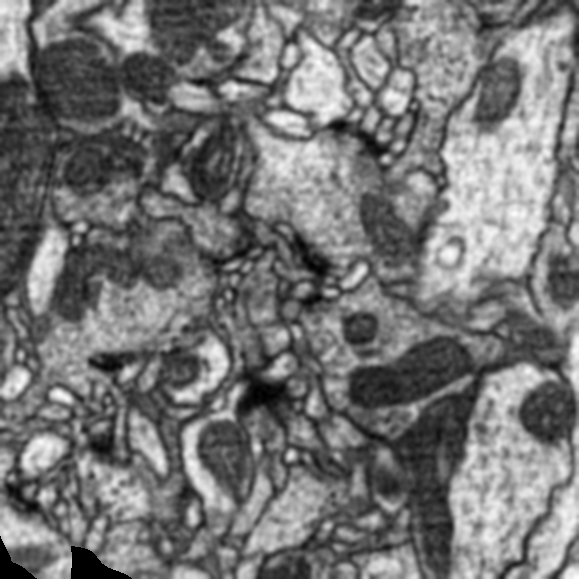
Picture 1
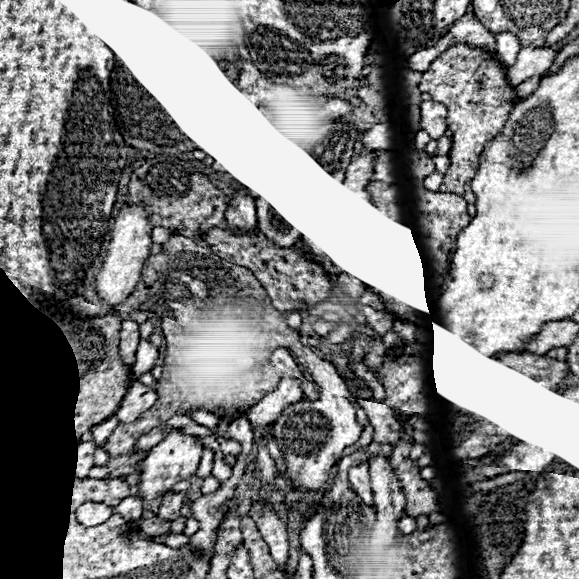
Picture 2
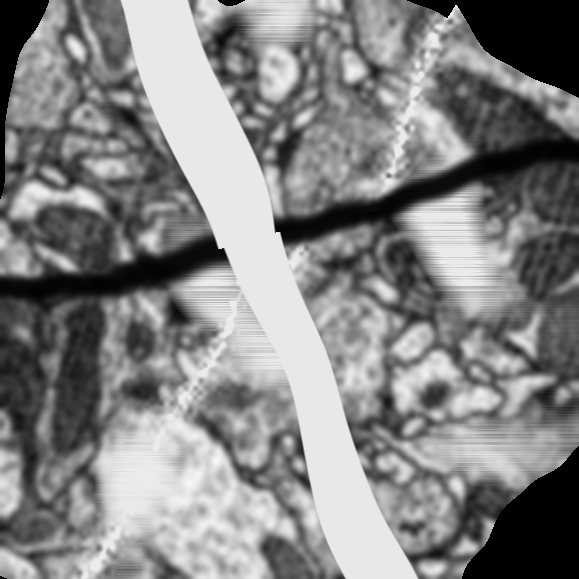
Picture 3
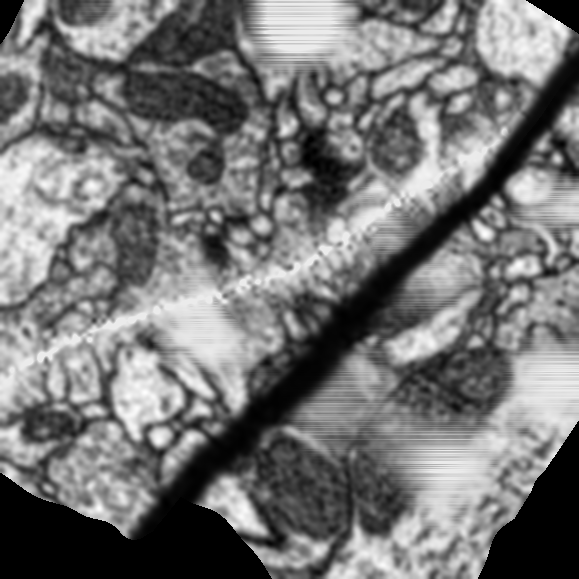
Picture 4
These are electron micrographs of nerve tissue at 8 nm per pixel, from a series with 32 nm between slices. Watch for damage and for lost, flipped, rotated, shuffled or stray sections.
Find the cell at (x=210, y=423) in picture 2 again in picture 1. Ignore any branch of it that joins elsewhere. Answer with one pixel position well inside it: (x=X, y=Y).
(x=59, y=394)

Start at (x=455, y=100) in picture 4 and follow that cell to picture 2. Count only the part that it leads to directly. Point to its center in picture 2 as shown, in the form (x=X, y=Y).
(x=303, y=578)

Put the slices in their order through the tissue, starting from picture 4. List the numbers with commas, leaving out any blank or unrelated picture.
4, 1, 3, 2

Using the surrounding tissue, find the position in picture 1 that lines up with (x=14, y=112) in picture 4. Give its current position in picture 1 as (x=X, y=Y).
(x=549, y=277)

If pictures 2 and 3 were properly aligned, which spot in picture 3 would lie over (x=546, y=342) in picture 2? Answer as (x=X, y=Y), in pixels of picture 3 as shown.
(x=75, y=501)

